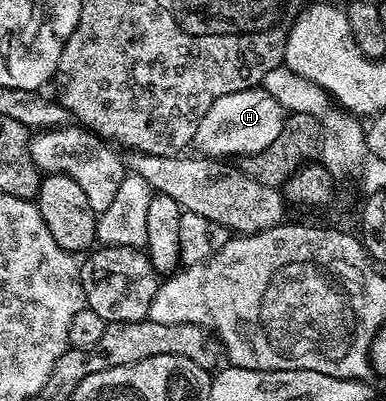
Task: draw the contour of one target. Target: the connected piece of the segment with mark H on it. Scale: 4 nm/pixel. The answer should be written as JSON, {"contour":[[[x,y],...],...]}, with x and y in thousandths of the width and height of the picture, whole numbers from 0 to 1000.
{"contour":[[[684,219],[601,227],[601,237],[570,237],[570,247],[539,267],[539,287],[528,287],[508,317],[497,362],[516,384],[557,397],[655,392],[715,357],[715,337],[725,337],[744,289],[744,274],[715,257],[715,247],[705,247],[705,237],[694,237]]]}

